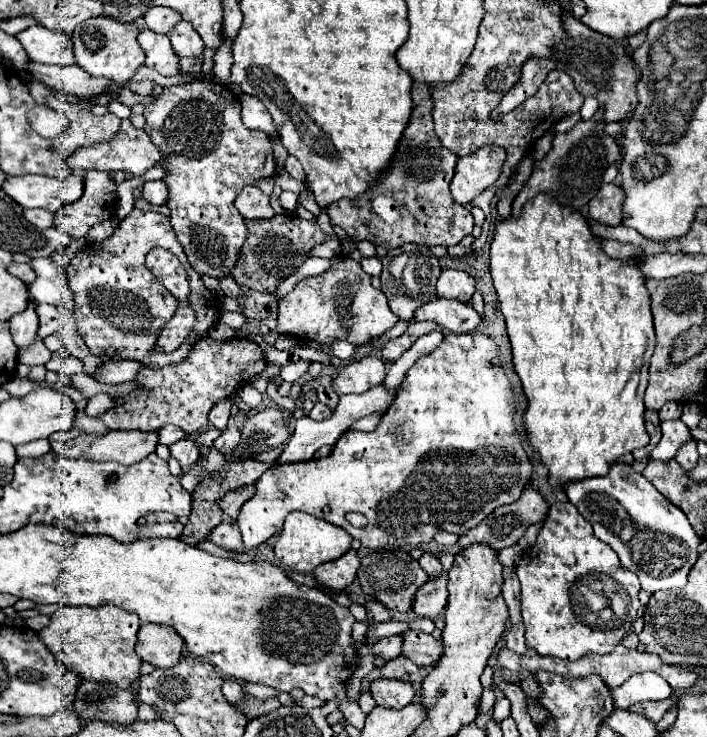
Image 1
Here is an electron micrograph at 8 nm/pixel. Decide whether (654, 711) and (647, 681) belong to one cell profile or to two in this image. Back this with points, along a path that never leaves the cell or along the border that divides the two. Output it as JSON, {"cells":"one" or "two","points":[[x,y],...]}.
{"cells":"two","points":[[629,709],[631,707],[634,707],[636,704],[645,701],[659,702],[662,700],[667,700],[673,693]]}

